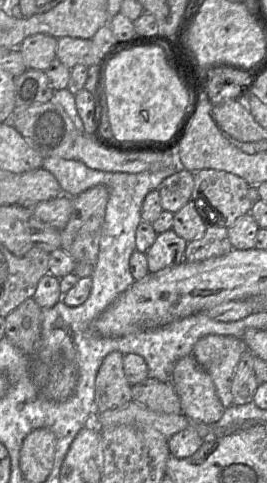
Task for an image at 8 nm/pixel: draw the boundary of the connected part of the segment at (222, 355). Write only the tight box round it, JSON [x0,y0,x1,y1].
[192,334,247,408]

